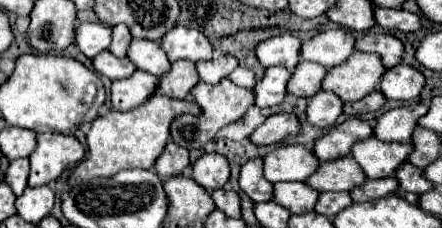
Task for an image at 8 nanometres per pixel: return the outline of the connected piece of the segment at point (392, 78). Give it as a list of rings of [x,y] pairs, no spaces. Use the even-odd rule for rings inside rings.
[[[396,65],[392,69],[386,69],[380,79],[380,91],[386,99],[396,101],[410,101],[420,95],[424,87],[424,75],[410,67],[410,65]]]

